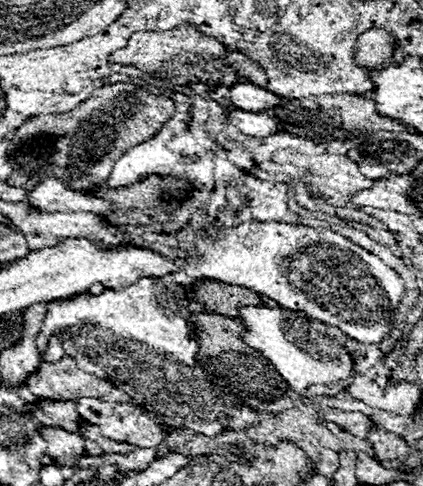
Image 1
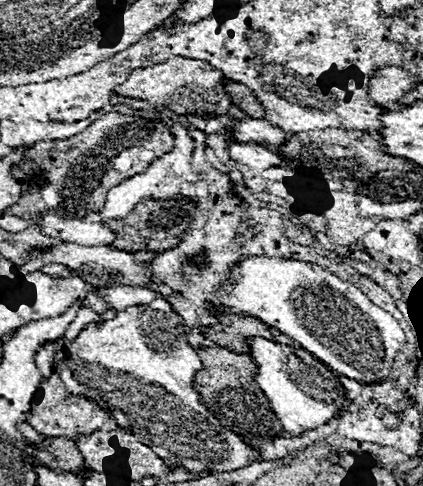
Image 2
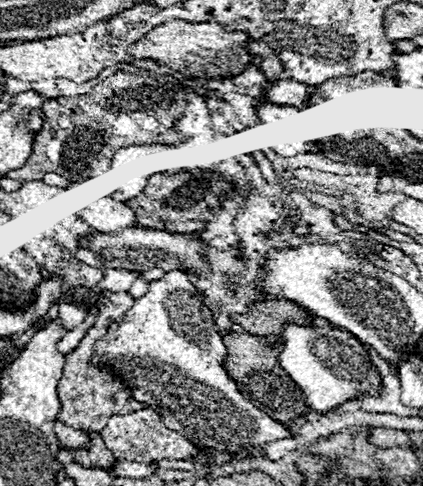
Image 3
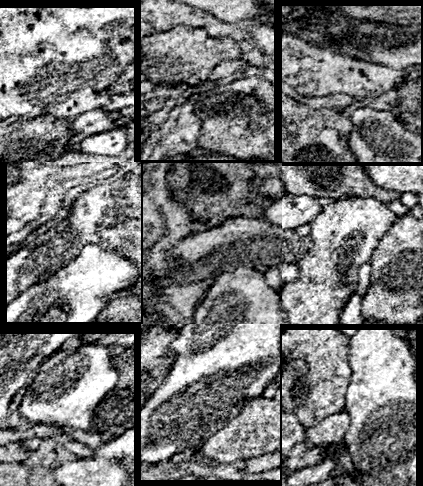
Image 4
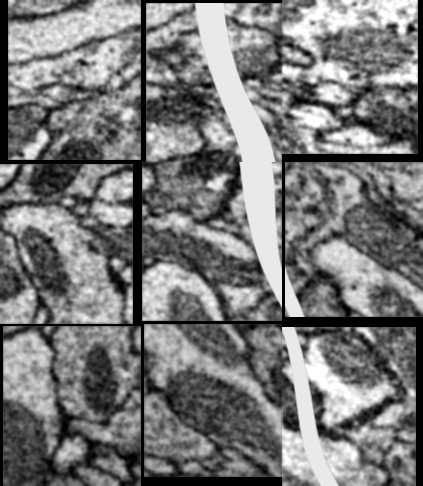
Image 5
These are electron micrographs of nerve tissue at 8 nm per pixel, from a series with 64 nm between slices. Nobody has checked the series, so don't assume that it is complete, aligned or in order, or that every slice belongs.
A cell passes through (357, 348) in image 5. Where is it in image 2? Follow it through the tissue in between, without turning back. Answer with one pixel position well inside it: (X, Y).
(304, 395)

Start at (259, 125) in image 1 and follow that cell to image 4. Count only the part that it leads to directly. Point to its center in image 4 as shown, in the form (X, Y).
(112, 143)

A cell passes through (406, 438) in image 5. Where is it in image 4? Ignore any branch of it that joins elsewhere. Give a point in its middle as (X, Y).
(15, 452)

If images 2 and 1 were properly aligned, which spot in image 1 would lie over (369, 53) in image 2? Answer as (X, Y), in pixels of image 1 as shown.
(369, 17)

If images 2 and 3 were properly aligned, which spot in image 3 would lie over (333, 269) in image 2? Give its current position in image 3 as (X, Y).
(350, 244)

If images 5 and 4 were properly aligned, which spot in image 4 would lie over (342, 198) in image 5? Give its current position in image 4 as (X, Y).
(83, 216)

